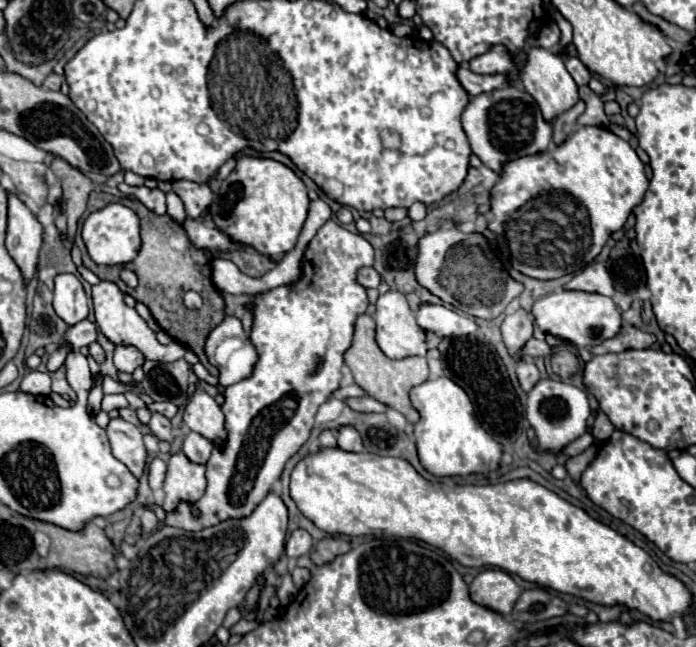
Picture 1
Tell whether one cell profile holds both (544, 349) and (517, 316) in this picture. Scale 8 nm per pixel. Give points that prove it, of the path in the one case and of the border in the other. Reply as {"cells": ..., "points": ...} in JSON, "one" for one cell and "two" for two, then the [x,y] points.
{"cells":"two","points":[[522,357],[522,355],[520,354],[521,347],[524,346],[524,344],[530,338],[533,337]]}

